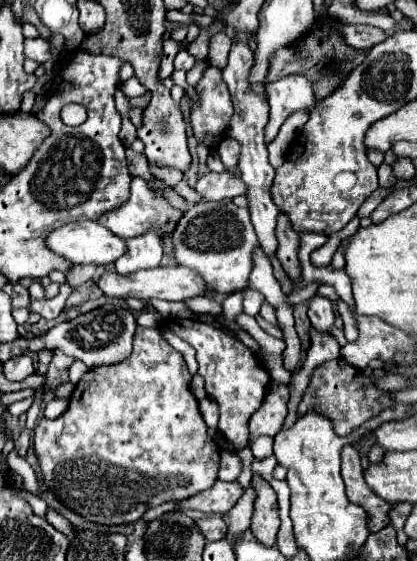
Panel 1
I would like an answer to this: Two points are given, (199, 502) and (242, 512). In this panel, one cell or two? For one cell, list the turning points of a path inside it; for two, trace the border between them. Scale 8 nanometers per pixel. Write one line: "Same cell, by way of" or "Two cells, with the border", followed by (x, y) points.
Two cells, with the border (224, 515), (228, 513), (228, 511), (231, 511), (237, 505), (237, 502), (242, 498), (242, 495), (244, 494), (245, 490)

